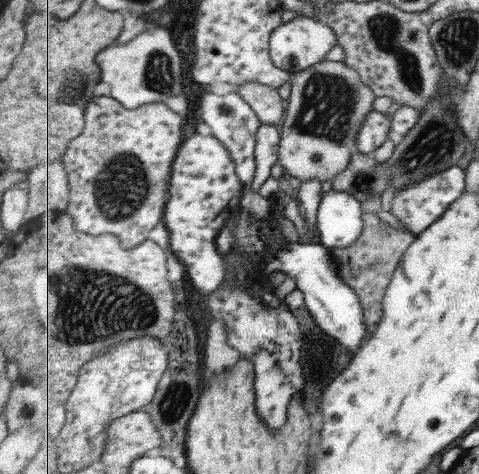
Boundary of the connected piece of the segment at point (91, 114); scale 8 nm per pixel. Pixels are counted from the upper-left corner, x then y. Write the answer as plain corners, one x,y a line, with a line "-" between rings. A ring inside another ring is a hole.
111,96
93,97
86,111
85,130
69,146
61,158
67,173
71,194
66,212
74,219
76,230
100,236
113,234
122,240
124,249
133,249
150,239
151,232
161,223
169,202
171,166
183,142
185,116
173,112
165,104
149,103
136,109
125,108

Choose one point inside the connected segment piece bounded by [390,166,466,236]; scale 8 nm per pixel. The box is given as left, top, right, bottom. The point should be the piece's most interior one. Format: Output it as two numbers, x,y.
419,206

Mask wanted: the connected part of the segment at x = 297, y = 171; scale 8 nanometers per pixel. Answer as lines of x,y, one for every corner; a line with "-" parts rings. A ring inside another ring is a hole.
323,61
314,64
301,72
294,73
292,96
288,100
287,118
281,129
279,142
279,163
289,175
305,180
333,181
335,176
349,168
353,156
361,153
357,145
357,136
369,112
375,110
375,98
378,96
366,81
361,79
361,73
349,66
345,61

